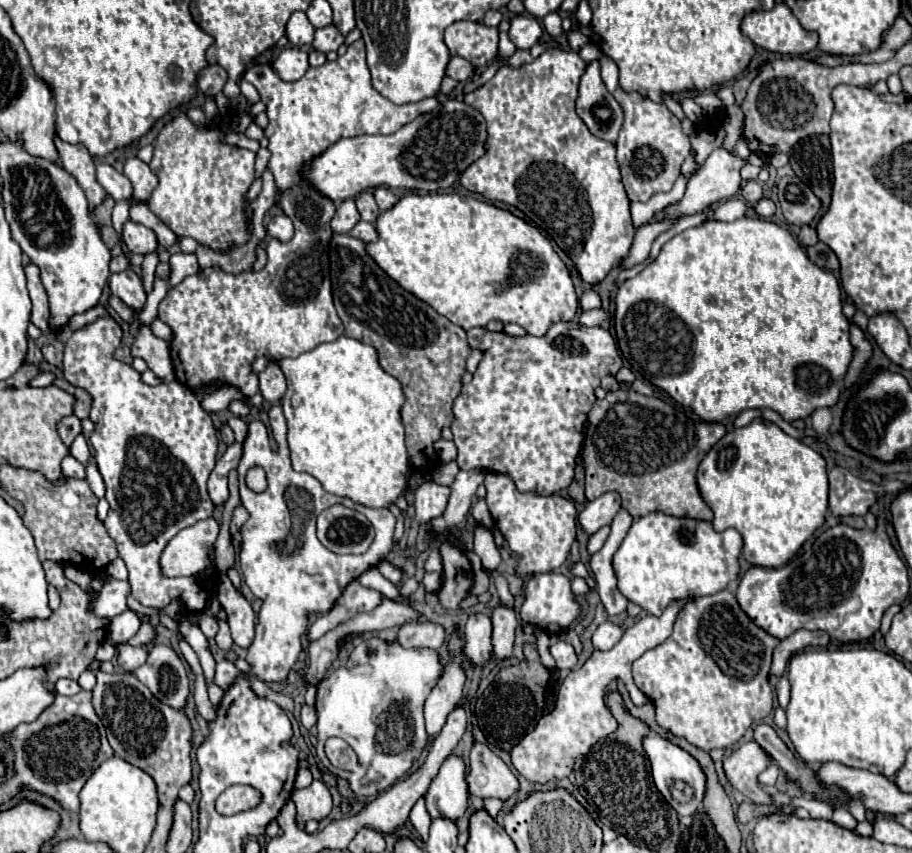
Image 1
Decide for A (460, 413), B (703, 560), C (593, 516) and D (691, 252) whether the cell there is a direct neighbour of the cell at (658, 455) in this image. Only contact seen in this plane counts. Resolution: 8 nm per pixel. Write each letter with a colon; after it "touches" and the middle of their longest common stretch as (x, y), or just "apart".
A: touches (585, 429)
B: touches (673, 516)
C: touches (606, 492)
D: touches (699, 415)

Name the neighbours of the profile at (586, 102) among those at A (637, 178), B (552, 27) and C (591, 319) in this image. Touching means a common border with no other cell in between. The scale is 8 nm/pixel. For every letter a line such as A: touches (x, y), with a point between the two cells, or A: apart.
A: touches (615, 99)
B: apart
C: apart

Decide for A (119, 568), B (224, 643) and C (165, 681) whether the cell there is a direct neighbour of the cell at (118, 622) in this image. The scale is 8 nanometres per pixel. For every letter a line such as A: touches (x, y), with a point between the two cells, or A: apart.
A: apart
B: apart
C: apart

